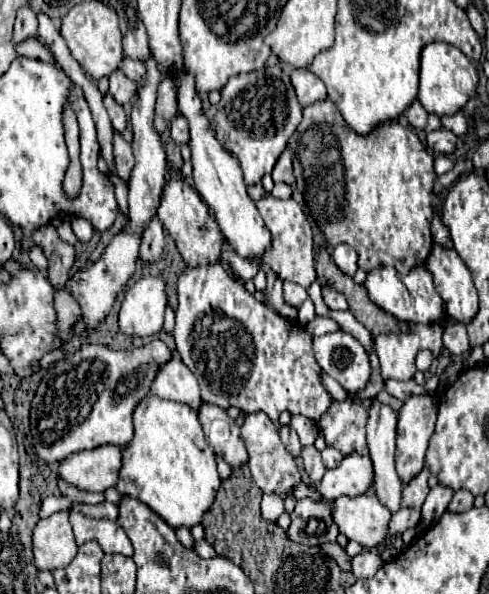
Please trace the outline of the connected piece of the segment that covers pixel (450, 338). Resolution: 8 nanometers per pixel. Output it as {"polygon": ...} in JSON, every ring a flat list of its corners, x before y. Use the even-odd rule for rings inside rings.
{"polygon":[[463,323,445,325,443,345,445,345,445,349,449,349,451,355,463,355,463,353,467,353,471,349,471,345,469,345,469,337,467,337,465,325]]}

